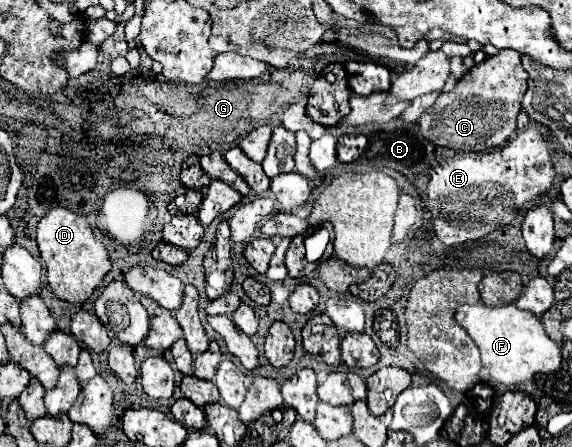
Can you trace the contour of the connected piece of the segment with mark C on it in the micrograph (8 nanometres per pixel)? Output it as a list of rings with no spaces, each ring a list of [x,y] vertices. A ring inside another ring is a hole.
[[[501,50],[497,56],[489,56],[465,72],[451,92],[441,92],[435,104],[419,116],[419,132],[437,146],[463,152],[483,152],[501,146],[517,128],[515,118],[521,112],[525,90],[527,72],[521,66],[521,54]]]

